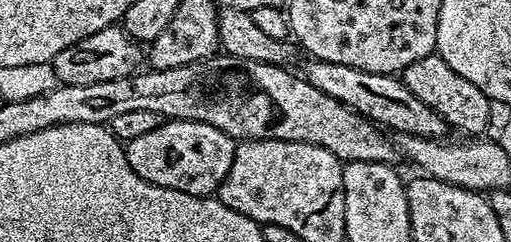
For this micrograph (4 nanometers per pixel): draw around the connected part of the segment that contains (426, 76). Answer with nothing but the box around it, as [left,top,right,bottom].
[401,53,492,137]

